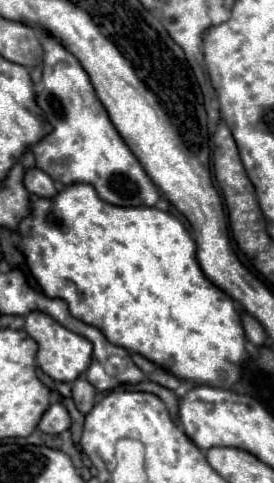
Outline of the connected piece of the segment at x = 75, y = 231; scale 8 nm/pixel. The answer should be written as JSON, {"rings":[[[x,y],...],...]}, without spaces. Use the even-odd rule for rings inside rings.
{"rings":[[[70,184],[64,190],[60,190],[54,198],[34,198],[30,204],[30,214],[26,218],[22,218],[16,232],[20,236],[18,250],[26,256],[26,264],[30,268],[32,276],[36,278],[36,282],[40,284],[40,288],[44,290],[44,294],[50,298],[62,298],[68,304],[68,310],[74,318],[78,318],[90,326],[96,326],[112,344],[118,344],[130,352],[138,352],[142,356],[146,356],[148,360],[156,362],[158,366],[166,368],[168,372],[176,374],[182,380],[230,388],[240,378],[242,364],[248,360],[246,338],[244,338],[240,316],[234,308],[232,298],[226,292],[222,292],[218,286],[214,286],[200,270],[200,264],[196,260],[196,244],[190,238],[190,234],[186,232],[184,224],[176,216],[162,212],[158,208],[146,208],[146,206],[118,208],[118,206],[106,204],[102,198],[98,198],[98,194],[94,192],[94,188],[90,188],[90,184]]]}

